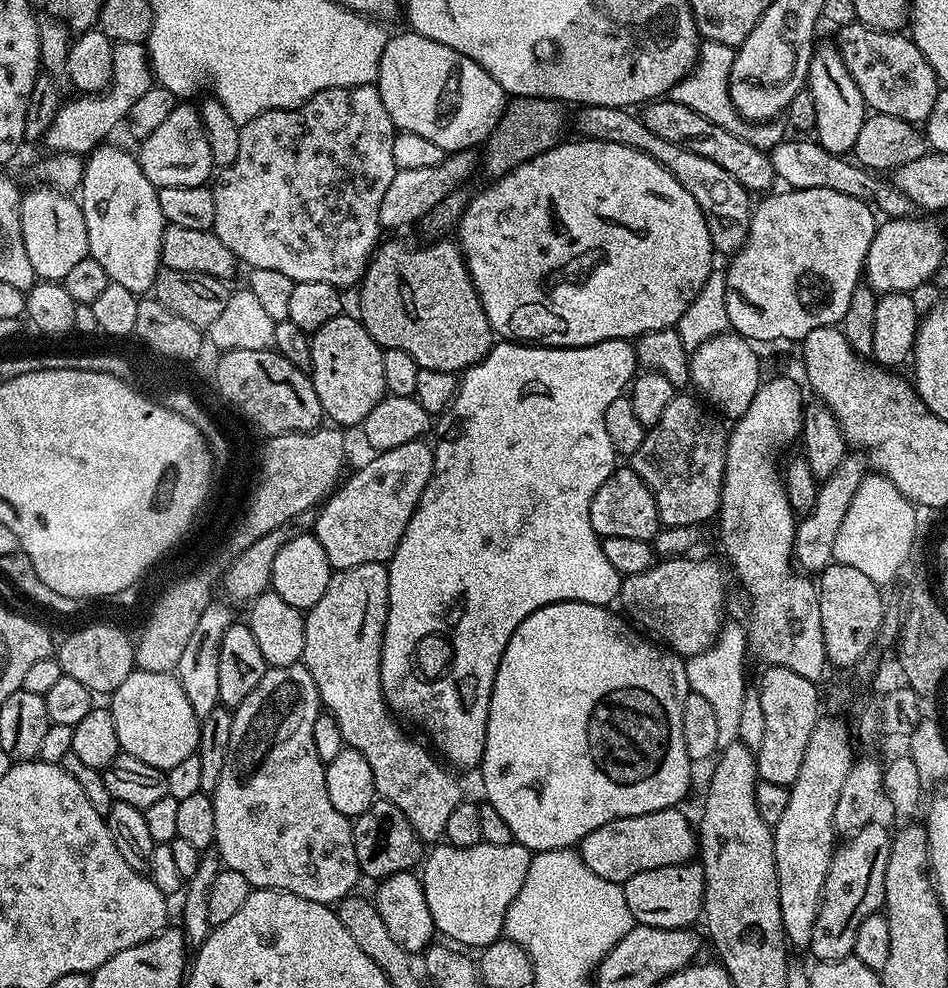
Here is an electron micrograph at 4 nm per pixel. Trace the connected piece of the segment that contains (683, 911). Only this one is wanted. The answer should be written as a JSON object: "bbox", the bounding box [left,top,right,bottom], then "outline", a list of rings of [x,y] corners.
{"bbox":[622,862,704,928],"outline":[[[696,862],[642,870],[634,874],[634,878],[625,880],[622,887],[626,906],[630,906],[636,924],[655,928],[692,928],[704,911],[704,871]]]}

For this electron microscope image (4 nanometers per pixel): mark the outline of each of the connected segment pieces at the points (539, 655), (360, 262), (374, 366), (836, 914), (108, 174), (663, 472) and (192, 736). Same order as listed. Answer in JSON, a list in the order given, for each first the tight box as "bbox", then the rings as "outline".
[{"bbox":[478,600,694,854],"outline":[[[563,600],[534,610],[534,614],[530,614],[514,630],[500,659],[498,674],[494,678],[486,726],[486,746],[478,765],[480,780],[484,783],[483,799],[490,806],[494,806],[498,814],[502,814],[506,826],[510,826],[513,841],[528,848],[532,854],[579,845],[580,841],[586,838],[586,834],[618,818],[677,807],[681,803],[679,800],[687,794],[688,787],[692,784],[694,761],[686,754],[686,738],[682,738],[682,706],[690,691],[686,682],[684,660],[667,647],[645,638],[627,619],[619,620],[614,613],[608,611],[612,610],[577,600]]]},{"bbox":[211,84,398,290],"outline":[[[363,84],[353,88],[331,88],[314,94],[304,104],[297,108],[283,108],[270,110],[246,122],[240,129],[238,138],[238,158],[228,168],[219,169],[214,183],[211,185],[214,194],[214,226],[212,231],[223,244],[236,255],[241,265],[248,264],[249,269],[279,270],[286,274],[286,278],[296,282],[326,282],[330,286],[341,290],[359,285],[364,279],[364,271],[368,269],[368,262],[372,253],[381,243],[382,229],[378,218],[378,206],[382,206],[382,198],[390,182],[394,182],[394,174],[398,169],[394,166],[394,138],[398,129],[392,123],[390,114],[382,102],[382,94],[375,84]]]},{"bbox":[311,319,386,426],"outline":[[[357,319],[331,320],[324,328],[311,333],[312,338],[312,383],[316,386],[318,402],[322,402],[325,417],[332,416],[336,426],[355,424],[360,426],[364,416],[378,406],[386,394],[380,378],[379,344],[372,343],[368,331],[360,326]]]},{"bbox":[810,822,891,961],"outline":[[[873,822],[853,832],[833,851],[810,945],[810,952],[816,955],[817,961],[842,960],[852,955],[854,934],[858,934],[858,926],[862,926],[870,914],[883,909],[886,862],[890,862],[891,849],[890,832],[880,822]]]},{"bbox":[78,142,166,294],"outline":[[[105,142],[93,147],[84,160],[84,177],[80,180],[78,203],[86,218],[86,238],[88,254],[106,270],[109,281],[137,294],[148,294],[153,291],[156,273],[161,271],[160,251],[162,234],[166,221],[158,206],[158,190],[142,174],[142,166],[135,155],[124,148],[115,148],[112,142]]]},{"bbox":[630,394,728,527],"outline":[[[678,394],[666,406],[662,418],[656,425],[647,429],[642,446],[630,458],[633,472],[646,482],[650,494],[654,494],[654,502],[658,506],[658,518],[663,527],[670,526],[704,526],[708,519],[715,517],[720,511],[724,471],[726,470],[726,450],[728,449],[728,432],[725,421],[715,411],[709,410],[695,395]]]},{"bbox":[110,670,201,770],"outline":[[[133,670],[122,686],[112,691],[110,700],[114,730],[118,730],[118,742],[127,755],[165,770],[196,755],[201,717],[194,714],[194,706],[190,706],[186,690],[182,690],[173,673]]]}]

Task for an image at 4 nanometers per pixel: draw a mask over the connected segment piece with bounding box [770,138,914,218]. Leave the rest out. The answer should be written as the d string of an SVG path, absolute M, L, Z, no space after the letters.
M796 138L800 140L784 140L781 144L776 144L770 148L772 157L772 165L776 171L777 177L782 181L785 180L789 189L794 188L825 188L826 190L838 190L838 194L850 194L850 198L858 198L859 200L867 200L871 202L885 217L903 218L913 211L914 205L911 200L906 198L906 194L902 194L896 189L896 185L887 179L881 178L871 168L861 168L859 164L851 159L845 158L843 155L822 151L819 143L813 142L808 138Z

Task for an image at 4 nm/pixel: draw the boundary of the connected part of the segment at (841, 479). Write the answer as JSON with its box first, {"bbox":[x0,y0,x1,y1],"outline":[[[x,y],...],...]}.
{"bbox":[792,454,865,574],"outline":[[[848,454],[845,455],[842,466],[838,466],[838,470],[834,470],[834,474],[817,487],[814,506],[796,525],[792,559],[801,573],[819,574],[827,564],[833,563],[834,538],[838,538],[842,518],[846,518],[846,510],[850,510],[850,502],[854,499],[854,490],[858,490],[865,475],[865,457],[860,454]]]}

